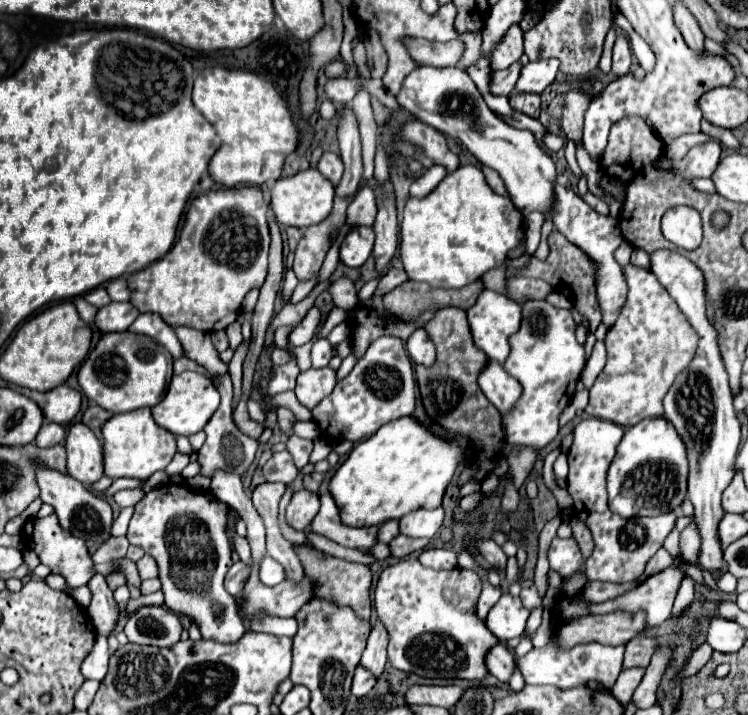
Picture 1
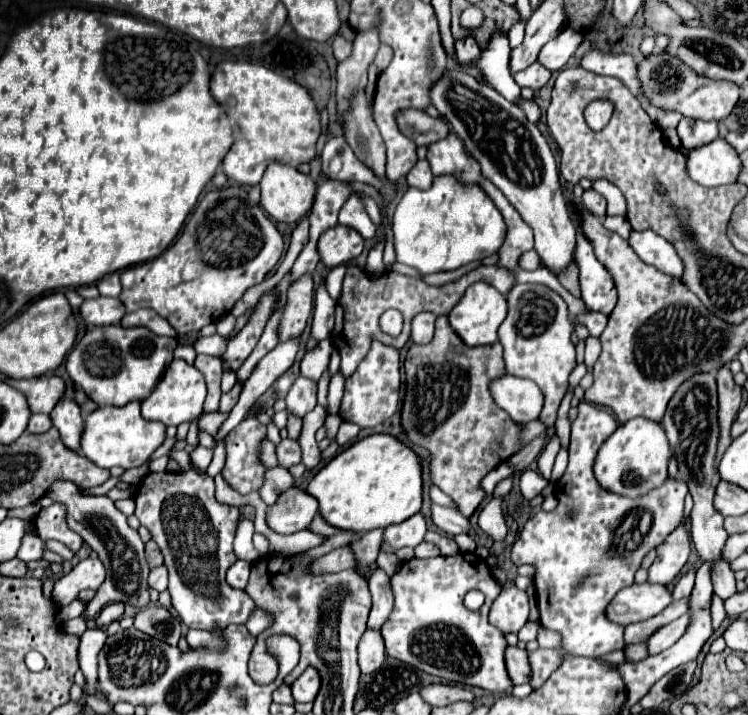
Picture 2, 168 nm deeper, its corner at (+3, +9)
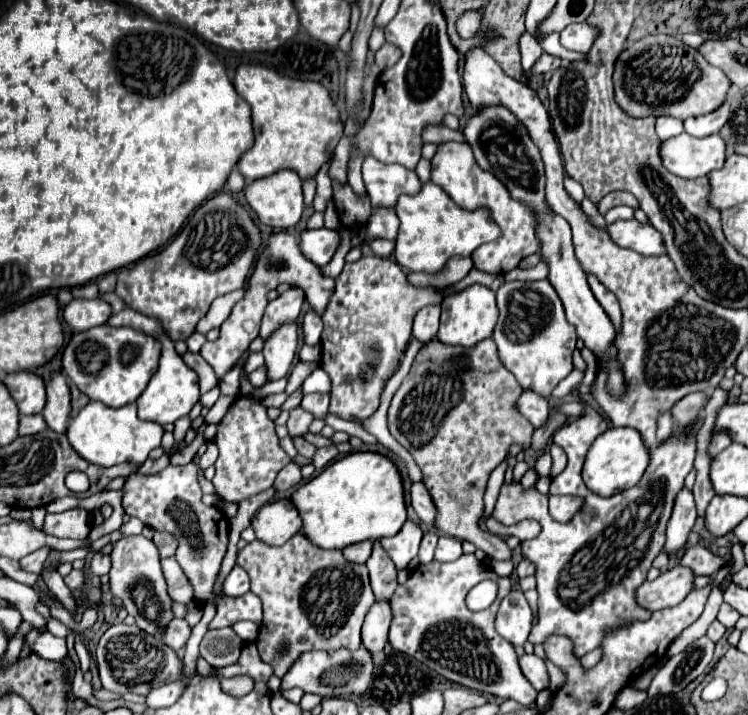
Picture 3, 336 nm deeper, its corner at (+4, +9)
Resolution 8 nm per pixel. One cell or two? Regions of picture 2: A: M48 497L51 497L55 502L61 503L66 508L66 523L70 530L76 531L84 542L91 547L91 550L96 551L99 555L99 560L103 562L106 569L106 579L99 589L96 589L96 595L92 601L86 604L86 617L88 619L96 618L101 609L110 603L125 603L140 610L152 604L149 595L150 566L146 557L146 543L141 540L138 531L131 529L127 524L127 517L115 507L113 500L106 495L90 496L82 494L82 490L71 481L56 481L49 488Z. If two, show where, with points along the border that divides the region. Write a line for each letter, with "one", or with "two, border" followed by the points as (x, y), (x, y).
A: one

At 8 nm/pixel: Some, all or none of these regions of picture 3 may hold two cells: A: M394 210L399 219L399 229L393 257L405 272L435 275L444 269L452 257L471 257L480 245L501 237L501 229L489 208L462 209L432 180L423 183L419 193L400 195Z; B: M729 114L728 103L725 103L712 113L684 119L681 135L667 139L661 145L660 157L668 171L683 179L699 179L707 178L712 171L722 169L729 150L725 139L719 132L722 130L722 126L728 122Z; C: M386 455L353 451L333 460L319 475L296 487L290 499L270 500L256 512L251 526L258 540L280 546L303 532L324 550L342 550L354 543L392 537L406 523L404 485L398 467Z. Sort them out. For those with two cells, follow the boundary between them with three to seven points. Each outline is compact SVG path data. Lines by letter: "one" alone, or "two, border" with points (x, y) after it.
A: one
B: two, border (683, 132), (696, 137), (714, 133), (718, 134)
C: two, border (291, 497), (296, 512), (302, 521), (301, 531)

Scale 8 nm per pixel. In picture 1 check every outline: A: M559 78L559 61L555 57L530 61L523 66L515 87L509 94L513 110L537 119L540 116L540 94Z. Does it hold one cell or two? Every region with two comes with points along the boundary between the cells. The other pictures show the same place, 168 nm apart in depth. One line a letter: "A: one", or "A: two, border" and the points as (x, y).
A: two, border (539, 95), (531, 92), (518, 92), (509, 97)

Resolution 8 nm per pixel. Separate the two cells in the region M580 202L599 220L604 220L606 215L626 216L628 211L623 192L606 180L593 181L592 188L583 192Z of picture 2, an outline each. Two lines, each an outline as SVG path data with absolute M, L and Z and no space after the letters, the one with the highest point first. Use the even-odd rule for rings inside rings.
M597 180L592 182L592 189L607 200L606 215L626 216L627 202L623 192L616 185L606 180Z
M591 188L583 192L580 202L585 206L585 209L589 210L593 215L596 215L599 220L604 220L606 216L607 200L605 200L603 195Z

